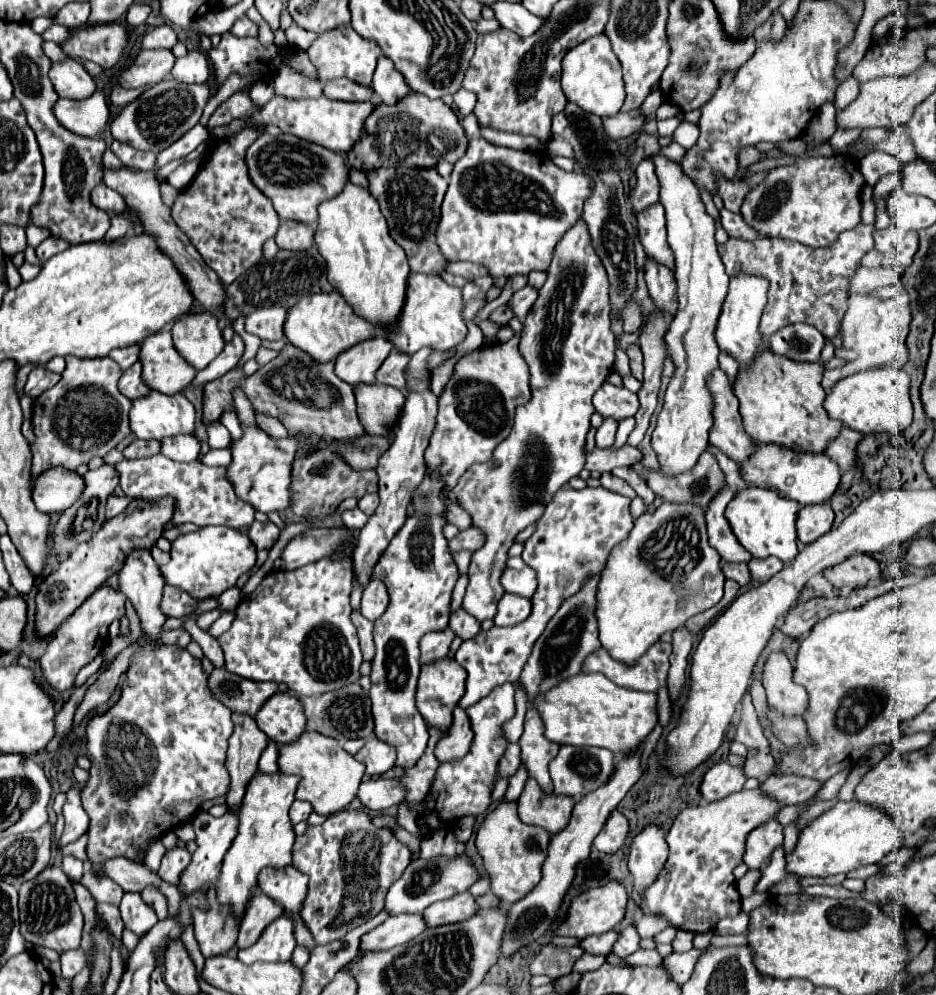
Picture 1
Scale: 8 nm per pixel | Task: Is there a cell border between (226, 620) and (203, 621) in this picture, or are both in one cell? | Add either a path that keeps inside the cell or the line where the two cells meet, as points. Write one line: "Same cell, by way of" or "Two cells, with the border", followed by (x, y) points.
Two cells, with the border (207, 632), (207, 630), (210, 628), (210, 625), (212, 625), (212, 623), (214, 623), (216, 619), (219, 619), (226, 611)

